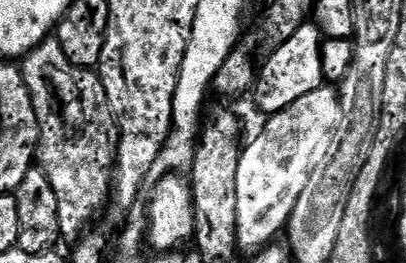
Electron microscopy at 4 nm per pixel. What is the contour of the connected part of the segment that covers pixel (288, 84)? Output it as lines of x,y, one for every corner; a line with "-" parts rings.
307,23
301,25
280,48
273,50
269,54
270,58
266,62
261,62
258,75
252,90
252,98
266,115
273,115
284,111
296,99
301,99
303,95
308,95
308,91
316,91
323,88
324,76
321,65
321,51
324,42
324,34
317,24

